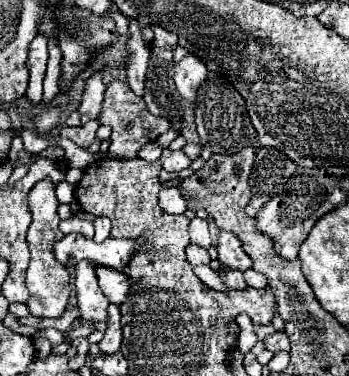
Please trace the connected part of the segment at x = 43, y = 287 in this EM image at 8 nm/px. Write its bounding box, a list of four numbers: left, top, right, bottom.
[25,180,71,318]

